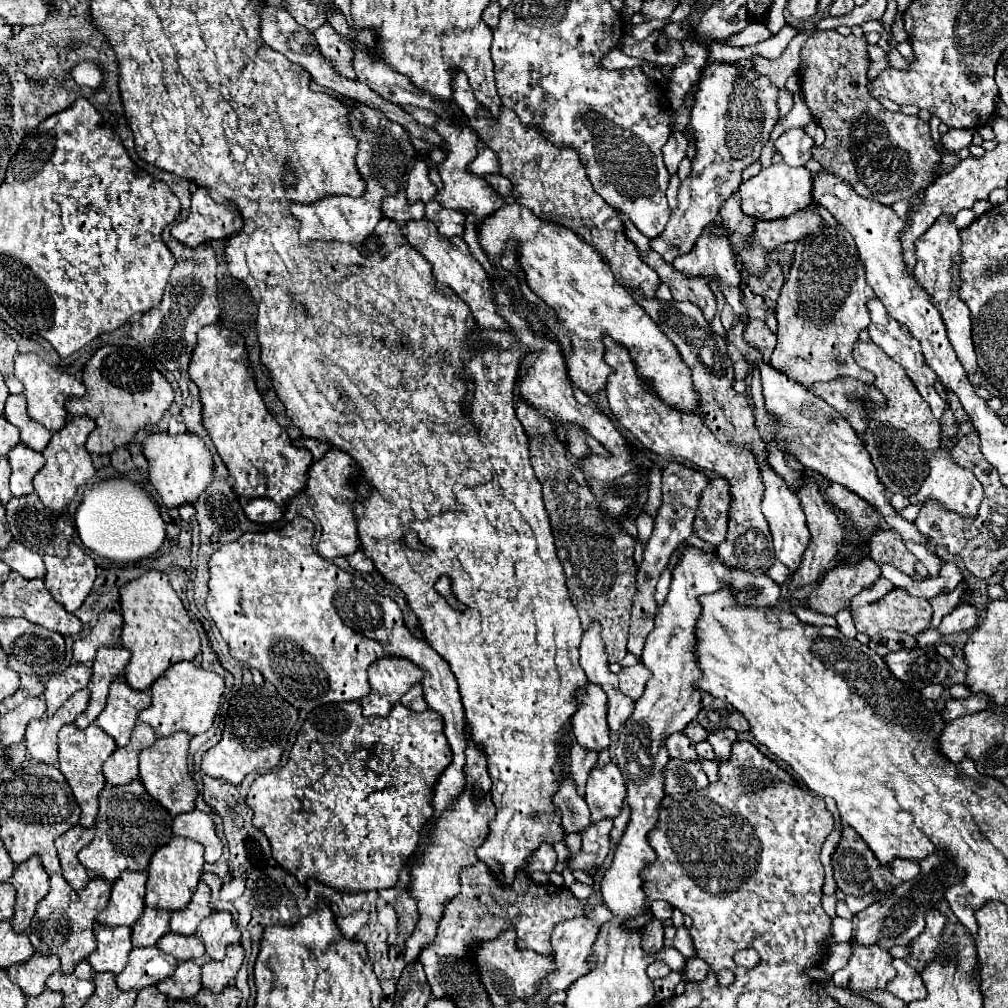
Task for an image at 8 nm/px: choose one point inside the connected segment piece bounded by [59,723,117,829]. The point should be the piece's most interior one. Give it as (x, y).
(82, 752)

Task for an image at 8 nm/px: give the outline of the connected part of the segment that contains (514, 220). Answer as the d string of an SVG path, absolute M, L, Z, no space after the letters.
M519 203L503 205L499 211L485 217L479 225L479 245L493 265L499 265L499 259L503 257L509 241L515 241L517 245L517 261L525 271L529 289L559 317L555 319L543 311L537 311L537 315L545 319L561 343L569 377L579 389L583 389L587 395L603 389L607 381L605 377L611 375L611 367L603 361L605 349L601 339L603 335L611 335L617 343L629 349L639 377L649 377L655 393L665 399L665 403L677 407L679 411L697 411L691 373L679 359L675 345L665 337L655 321L651 321L651 317L633 299L633 295L617 281L595 247L559 223L541 221Z

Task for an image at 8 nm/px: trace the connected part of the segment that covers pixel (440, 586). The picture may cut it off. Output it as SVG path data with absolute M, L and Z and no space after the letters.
M439 577L437 579L437 583L435 583L435 591L441 595L441 597L445 597L445 601L453 607L453 609L465 609L465 605L455 597L455 593L453 593L453 585L451 585L451 579L449 577Z

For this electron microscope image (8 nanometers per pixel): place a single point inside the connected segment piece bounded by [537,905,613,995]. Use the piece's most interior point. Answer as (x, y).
(572, 942)

